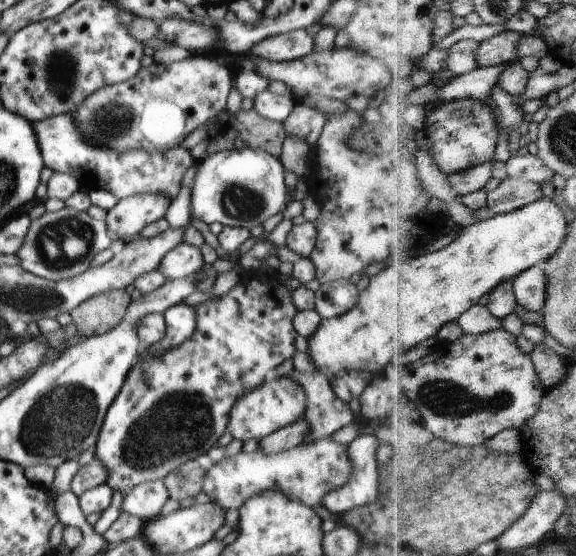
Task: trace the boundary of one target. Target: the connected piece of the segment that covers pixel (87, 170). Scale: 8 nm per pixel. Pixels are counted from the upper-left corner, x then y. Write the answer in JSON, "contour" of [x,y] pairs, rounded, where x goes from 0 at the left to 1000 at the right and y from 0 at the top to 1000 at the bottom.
{"contour":[[[104,205],[54,219],[80,300],[94,309],[115,309],[134,322],[149,342],[184,342],[207,360],[252,347],[283,351],[300,360],[313,347],[313,329],[326,300],[339,288],[330,272],[306,264],[292,272],[222,270],[203,277],[200,270],[153,259],[132,228],[122,205]]]}

